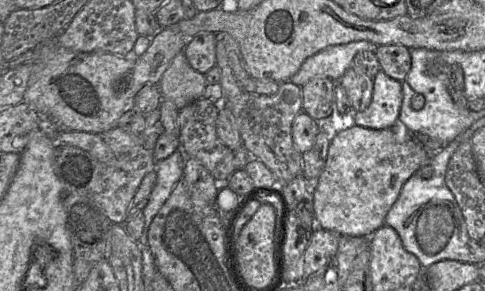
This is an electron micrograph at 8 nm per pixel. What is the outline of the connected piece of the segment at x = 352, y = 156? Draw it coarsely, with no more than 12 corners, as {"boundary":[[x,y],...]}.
{"boundary":[[347,122],[312,185],[317,227],[370,237],[431,155]]}

